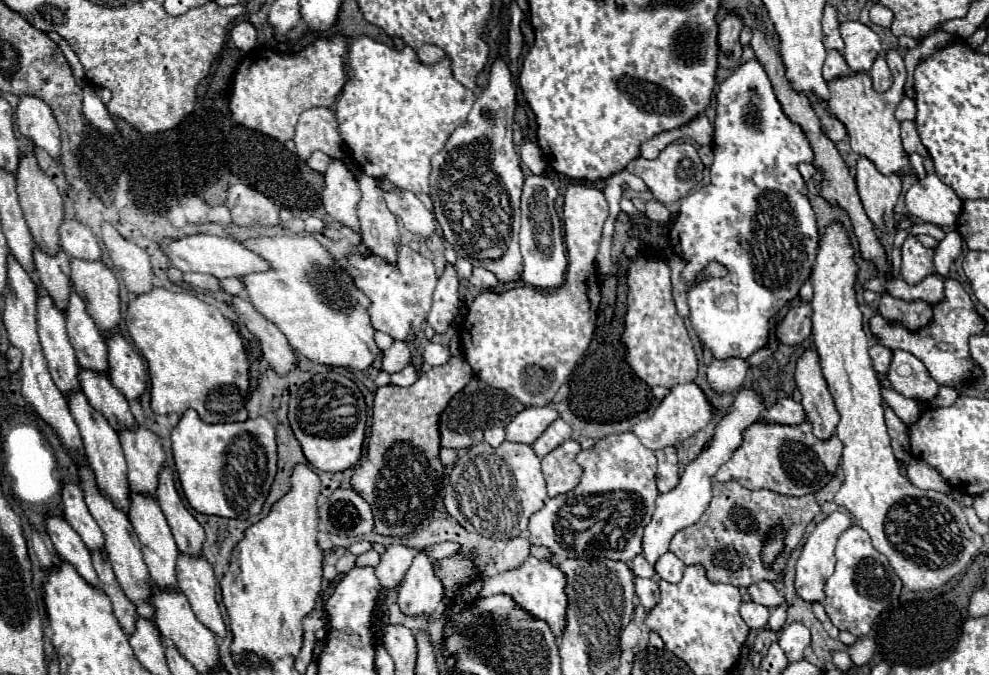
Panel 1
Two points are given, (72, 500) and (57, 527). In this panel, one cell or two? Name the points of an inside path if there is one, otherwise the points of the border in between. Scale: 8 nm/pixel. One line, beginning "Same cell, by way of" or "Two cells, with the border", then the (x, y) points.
Two cells, with the border (62, 515), (71, 525), (71, 528), (79, 534), (85, 546), (92, 553)

